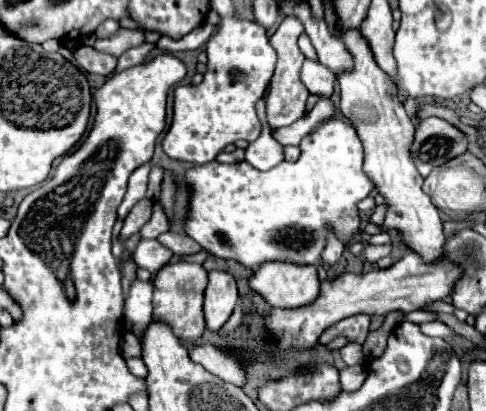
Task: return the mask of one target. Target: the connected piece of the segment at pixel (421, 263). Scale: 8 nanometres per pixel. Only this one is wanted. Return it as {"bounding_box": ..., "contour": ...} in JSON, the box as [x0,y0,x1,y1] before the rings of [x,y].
{"bounding_box":[267,252,463,348],"contour":[[[445,252],[435,262],[425,262],[419,254],[407,254],[393,266],[383,270],[371,270],[367,274],[341,274],[335,280],[325,280],[315,302],[295,310],[273,308],[267,316],[267,328],[275,334],[283,348],[311,348],[317,344],[319,336],[333,324],[355,314],[379,314],[385,316],[389,310],[413,312],[433,300],[443,300],[451,296],[455,282],[461,278],[463,268],[459,262],[451,260]]]}

